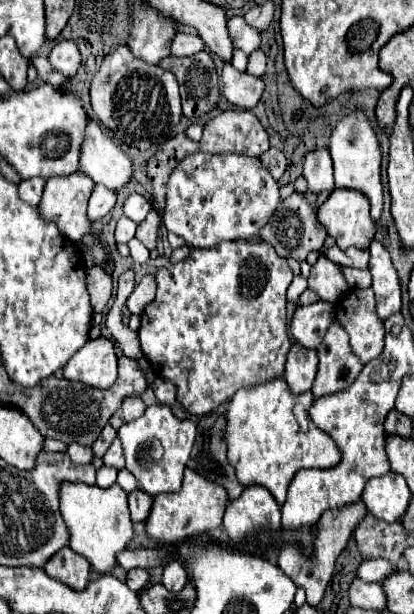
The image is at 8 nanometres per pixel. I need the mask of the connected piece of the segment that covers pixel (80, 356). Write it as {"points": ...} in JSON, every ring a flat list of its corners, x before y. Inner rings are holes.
{"points":[[107,337,89,339,63,367,65,377,95,389,109,389,117,381,117,355]]}

